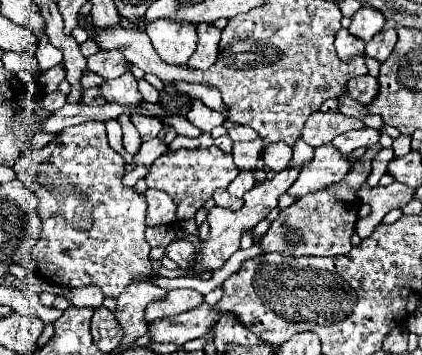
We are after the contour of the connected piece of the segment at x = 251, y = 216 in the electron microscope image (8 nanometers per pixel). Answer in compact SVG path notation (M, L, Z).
M299 167L295 169L285 169L281 173L275 173L275 177L271 181L263 181L263 183L257 183L251 191L245 193L243 201L245 205L239 209L239 211L225 211L223 207L213 207L207 215L207 221L211 225L211 233L205 241L201 241L201 251L195 251L195 261L193 261L193 267L187 269L189 275L201 275L203 271L217 271L225 265L225 261L239 249L239 239L241 235L255 227L261 219L265 219L279 203L279 197L283 193L287 193L287 189L293 185L293 181L297 179L299 175Z

